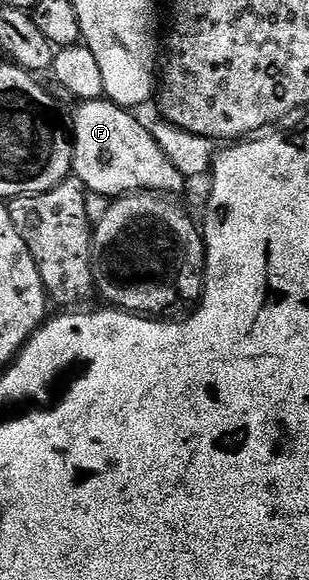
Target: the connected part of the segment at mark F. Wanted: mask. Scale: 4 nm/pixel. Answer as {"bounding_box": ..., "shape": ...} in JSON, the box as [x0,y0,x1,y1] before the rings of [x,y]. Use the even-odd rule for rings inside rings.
{"bounding_box":[71,98,186,196],"shape":[[[107,98],[95,99],[77,106],[76,116],[71,116],[72,169],[75,178],[81,179],[93,196],[135,195],[142,191],[176,193],[186,186],[186,180],[166,153],[154,141],[147,126],[135,119],[131,110],[108,102]]]}

